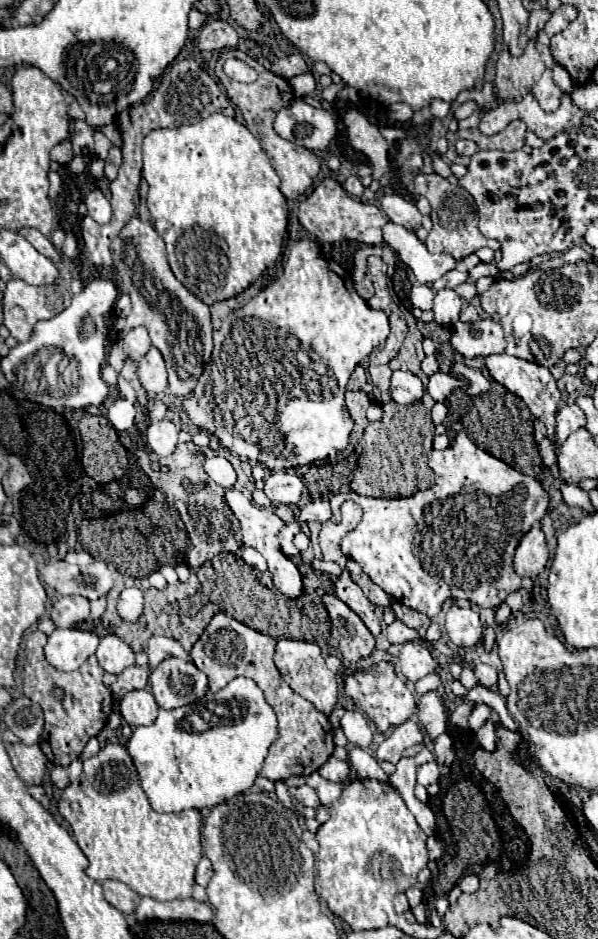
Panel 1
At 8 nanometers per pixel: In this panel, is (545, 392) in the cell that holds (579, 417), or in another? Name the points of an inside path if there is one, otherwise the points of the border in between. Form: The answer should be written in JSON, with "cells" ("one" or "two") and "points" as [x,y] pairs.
{"cells":"two","points":[[559,446],[556,439],[555,414],[557,408],[560,407],[560,405],[564,402]]}

